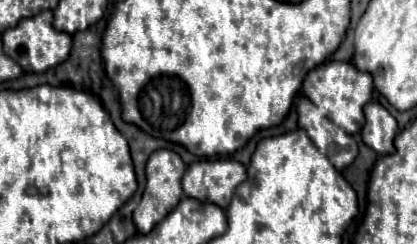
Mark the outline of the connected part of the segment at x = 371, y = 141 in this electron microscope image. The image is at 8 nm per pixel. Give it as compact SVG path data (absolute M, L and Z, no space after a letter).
M376 101L364 107L364 117L366 125L362 129L362 141L378 155L394 153L394 137L398 131L394 117Z

